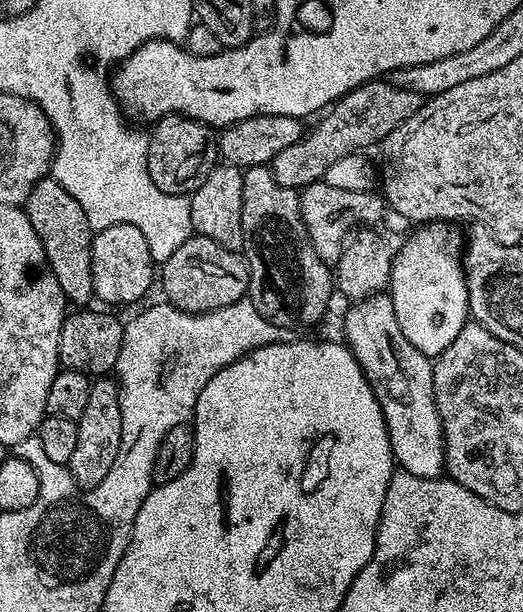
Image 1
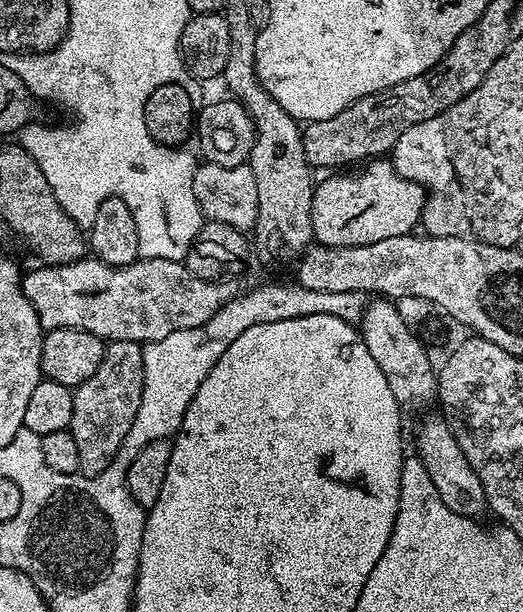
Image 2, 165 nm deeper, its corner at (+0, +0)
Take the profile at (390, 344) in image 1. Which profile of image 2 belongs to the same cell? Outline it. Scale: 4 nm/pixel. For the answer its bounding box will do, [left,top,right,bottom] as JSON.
[415,416,489,518]

